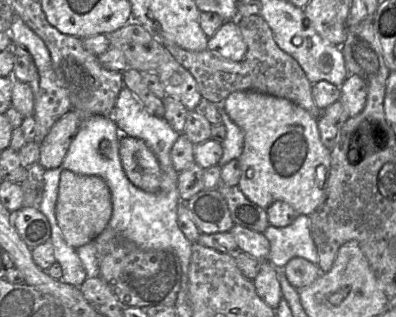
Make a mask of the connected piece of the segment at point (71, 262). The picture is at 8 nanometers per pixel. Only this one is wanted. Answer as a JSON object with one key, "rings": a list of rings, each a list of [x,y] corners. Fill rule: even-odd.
{"rings":[[[58,226],[51,227],[50,242],[54,247],[54,256],[62,268],[61,281],[80,287],[87,279],[85,268],[78,256],[77,250],[66,243]]]}

